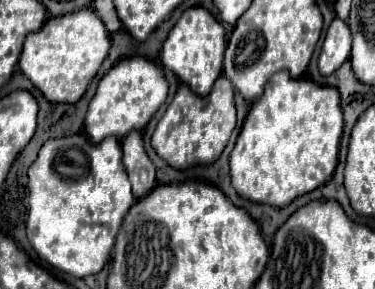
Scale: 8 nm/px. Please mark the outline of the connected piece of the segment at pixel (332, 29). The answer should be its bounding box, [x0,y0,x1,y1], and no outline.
[318,17,350,75]

